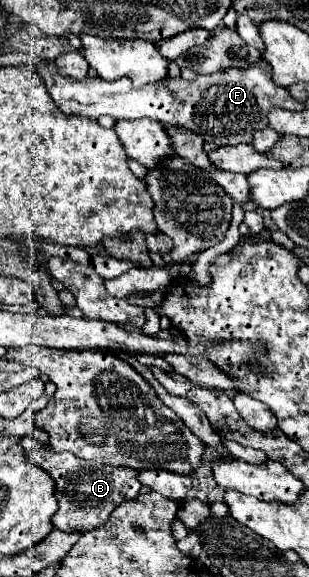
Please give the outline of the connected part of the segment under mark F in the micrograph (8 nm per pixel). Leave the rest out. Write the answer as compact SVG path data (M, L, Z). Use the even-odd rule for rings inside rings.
M258 61L246 69L226 69L212 75L196 75L194 81L182 77L168 77L144 87L134 87L128 77L106 81L88 77L84 81L58 75L54 63L38 65L50 97L66 113L80 113L92 119L110 115L114 119L142 119L148 117L162 125L182 125L198 133L206 143L238 145L250 143L254 131L266 127L266 111L272 105L288 103L288 93L282 91L270 75L270 65ZM280 89L280 91L278 91ZM284 97L284 99L282 99Z

